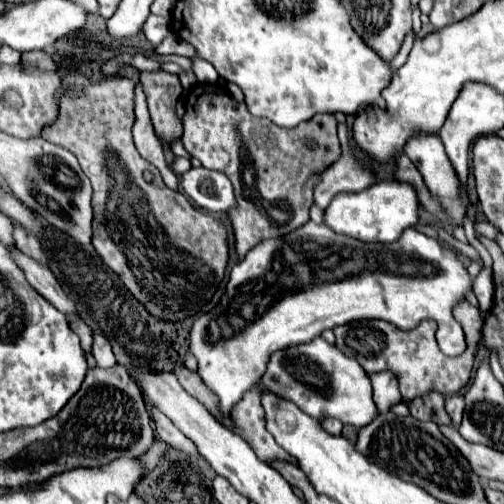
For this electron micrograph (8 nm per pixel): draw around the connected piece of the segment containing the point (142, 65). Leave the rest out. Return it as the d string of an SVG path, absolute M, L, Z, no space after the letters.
M135 53L135 55L131 55L131 59L127 61L127 65L135 67L137 71L157 71L157 69L159 69L159 61L155 61L155 59L149 59L149 57L141 55L141 53Z

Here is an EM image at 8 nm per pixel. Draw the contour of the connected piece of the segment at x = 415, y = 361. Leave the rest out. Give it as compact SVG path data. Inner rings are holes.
M467 301L459 303L459 307L455 307L453 317L461 323L463 333L465 333L465 341L467 341L467 349L457 357L447 357L439 349L437 339L435 339L435 331L437 331L435 321L423 321L423 323L419 323L419 327L415 327L411 331L397 329L395 325L391 325L387 321L379 321L379 319L353 321L353 323L347 323L343 327L333 329L333 333L337 337L335 345L343 351L343 355L355 359L367 373L391 371L399 381L399 389L401 389L403 399L415 399L415 397L425 395L433 389L443 393L445 397L449 397L457 391L461 391L471 377L473 355L475 355L477 343L481 339L481 327L483 327L481 311Z

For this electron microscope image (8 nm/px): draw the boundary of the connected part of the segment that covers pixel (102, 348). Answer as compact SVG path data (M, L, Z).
M95 335L95 343L93 343L93 357L97 361L99 367L103 369L109 369L113 367L117 361L115 361L115 355L111 351L111 345L107 343L107 339L103 339L101 335Z

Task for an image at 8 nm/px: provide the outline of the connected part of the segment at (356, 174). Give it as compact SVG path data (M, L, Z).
M339 124L337 131L342 148L341 159L323 171L319 185L315 185L315 203L321 209L327 209L337 193L363 191L377 181L371 165L357 157L347 125Z

